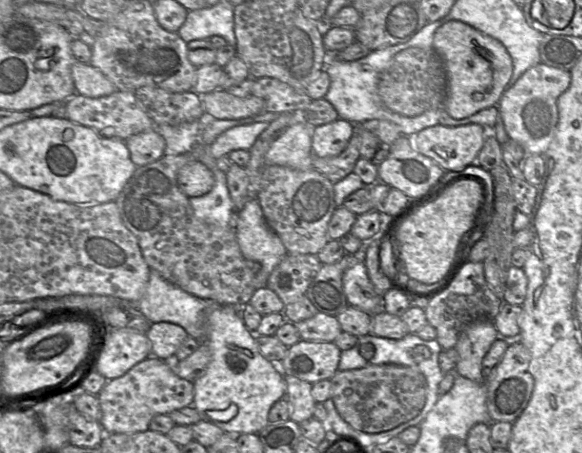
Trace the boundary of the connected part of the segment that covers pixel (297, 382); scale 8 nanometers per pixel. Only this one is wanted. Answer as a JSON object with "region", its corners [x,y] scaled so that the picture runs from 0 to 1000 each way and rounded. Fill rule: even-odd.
{"region":[[[490,828],[491,881],[498,894],[498,925],[517,934],[540,921],[541,883],[536,876],[536,848],[502,828]]]}

